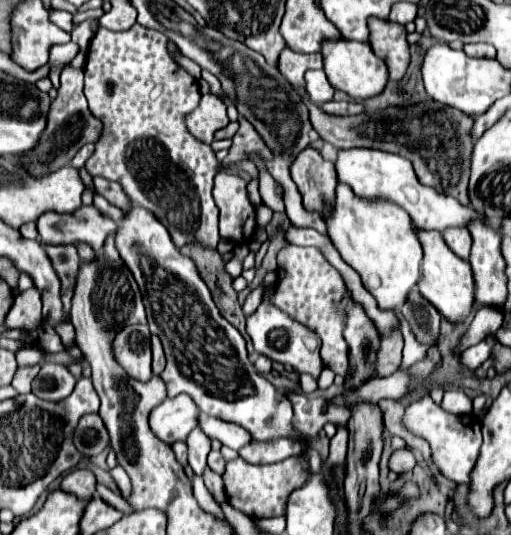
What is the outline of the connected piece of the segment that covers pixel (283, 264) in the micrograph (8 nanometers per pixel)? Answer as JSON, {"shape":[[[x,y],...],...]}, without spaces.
{"shape":[[[284,246],[278,252],[278,280],[274,288],[272,302],[282,308],[293,319],[318,332],[322,340],[320,358],[326,368],[334,374],[346,378],[348,374],[348,344],[342,336],[346,326],[346,316],[338,310],[338,302],[346,294],[346,284],[336,268],[332,268],[316,248]]]}

